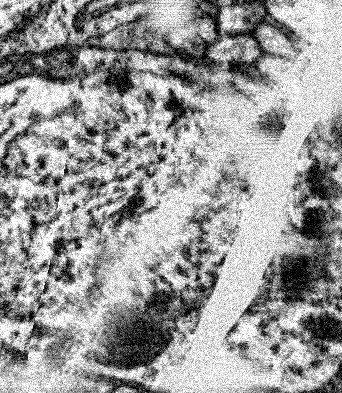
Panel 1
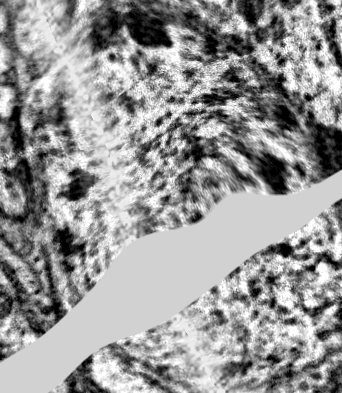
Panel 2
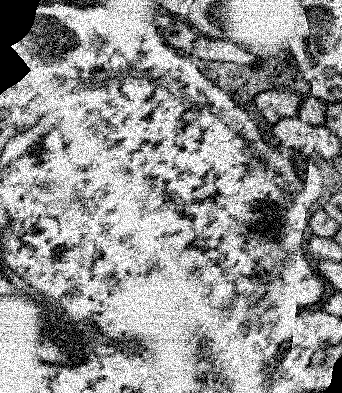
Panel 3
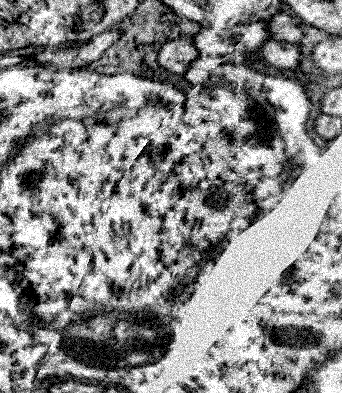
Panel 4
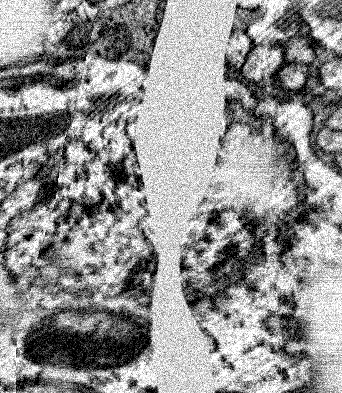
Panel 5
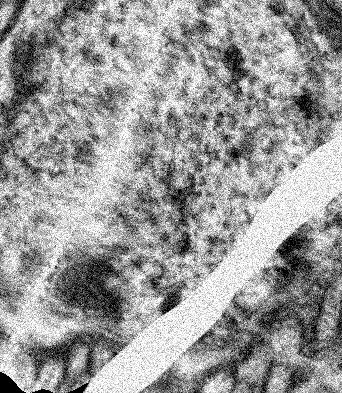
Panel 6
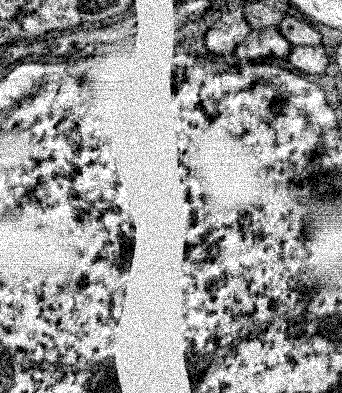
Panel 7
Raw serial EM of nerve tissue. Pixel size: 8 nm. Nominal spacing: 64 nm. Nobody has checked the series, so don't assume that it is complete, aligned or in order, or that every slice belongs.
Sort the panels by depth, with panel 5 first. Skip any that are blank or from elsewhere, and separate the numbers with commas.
5, 4, 3, 1, 2, 7, 6

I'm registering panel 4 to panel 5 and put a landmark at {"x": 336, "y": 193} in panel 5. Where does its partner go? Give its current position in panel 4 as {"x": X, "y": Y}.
{"x": 341, "y": 204}

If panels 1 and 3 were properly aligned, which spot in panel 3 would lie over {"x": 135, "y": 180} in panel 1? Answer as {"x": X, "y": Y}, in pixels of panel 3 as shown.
{"x": 146, "y": 184}

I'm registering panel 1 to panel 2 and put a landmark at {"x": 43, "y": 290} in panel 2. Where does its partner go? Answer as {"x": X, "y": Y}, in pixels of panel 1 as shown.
{"x": 93, "y": 31}

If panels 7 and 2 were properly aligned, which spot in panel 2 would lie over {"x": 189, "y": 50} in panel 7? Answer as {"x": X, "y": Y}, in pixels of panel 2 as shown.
{"x": 27, "y": 228}

